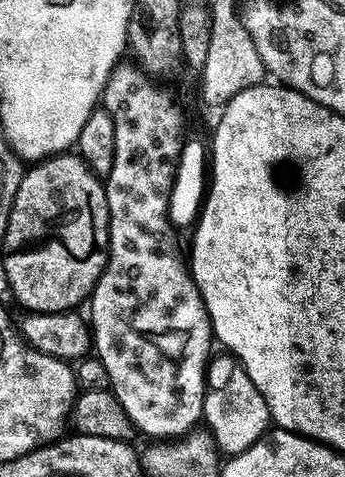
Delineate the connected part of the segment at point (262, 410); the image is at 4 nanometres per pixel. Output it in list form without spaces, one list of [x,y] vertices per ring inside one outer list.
[[[215,356],[206,366],[206,398],[202,415],[205,428],[218,444],[219,454],[233,455],[252,447],[252,443],[259,441],[263,433],[271,428],[272,422],[268,403],[264,395],[256,391],[256,383],[248,379],[246,370],[233,356],[221,356]]]

